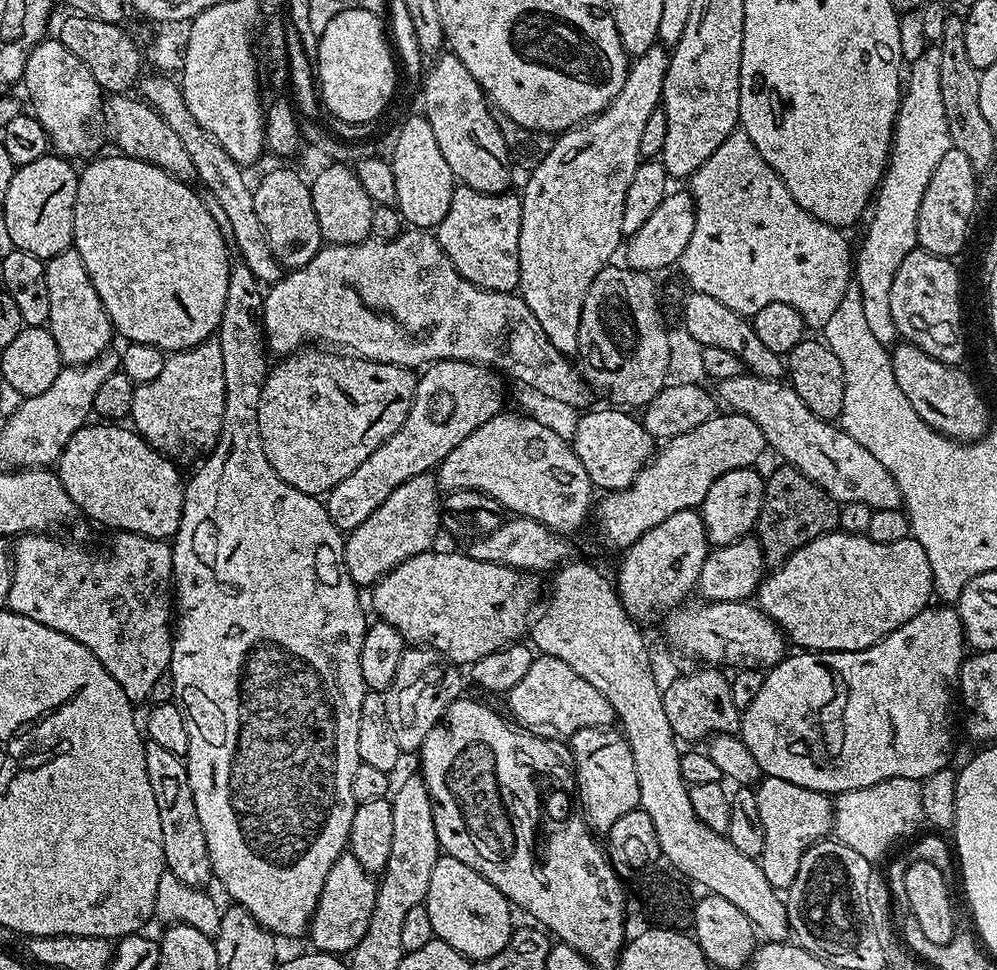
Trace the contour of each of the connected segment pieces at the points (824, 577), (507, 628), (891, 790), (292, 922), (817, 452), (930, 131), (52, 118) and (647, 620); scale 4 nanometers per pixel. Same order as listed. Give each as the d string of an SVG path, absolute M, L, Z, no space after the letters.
M837 530L814 538L760 581L758 606L780 627L789 641L809 652L857 652L874 646L902 626L933 599L932 571L926 550L917 540L879 544L867 534Z
M429 550L402 562L376 581L371 589L372 608L377 612L375 615L394 626L409 645L433 648L457 666L471 666L486 658L486 654L517 643L523 637L520 635L529 631L532 603L536 600L536 584L531 578L505 564L475 560L460 550L452 553Z
M886 778L874 786L862 786L858 790L839 793L834 800L834 836L841 844L858 850L862 858L873 862L888 852L888 847L899 836L908 836L922 824L921 781L910 778Z
M243 262L233 263L228 270L228 285L226 286L226 306L222 306L222 322L218 329L218 339L222 346L222 366L226 377L226 406L224 407L224 417L220 427L220 436L216 439L216 447L211 449L203 457L200 469L191 477L187 477L184 485L184 501L182 502L182 518L176 531L172 545L172 574L174 577L174 639L172 642L172 661L168 671L174 678L174 690L176 700L182 705L184 716L188 719L188 733L190 734L190 746L186 763L188 766L188 777L190 778L190 790L194 794L194 806L198 810L198 822L202 822L202 830L206 834L206 850L210 854L212 863L212 875L222 887L228 891L229 901L235 902L239 907L245 908L267 932L271 932L277 938L283 936L300 936L309 931L312 923L312 915L316 909L318 898L322 894L322 886L326 886L326 876L330 874L330 868L334 862L338 862L340 856L345 855L348 848L348 835L350 834L350 822L354 822L354 810L356 809L356 799L354 798L354 770L358 770L360 755L358 754L358 718L362 715L362 698L366 691L364 679L362 678L362 666L358 663L358 658L362 658L362 638L366 634L369 621L364 620L364 608L360 605L358 585L350 578L346 570L346 558L344 557L344 541L339 528L330 522L330 514L323 499L306 494L302 490L294 490L270 466L266 458L266 450L262 450L262 434L258 430L258 402L262 398L262 385L270 371L270 360L266 355L266 341L264 339L264 292L260 281L254 278L250 266Z
M745 374L719 381L718 388L719 399L723 403L725 400L731 411L741 412L742 415L758 422L758 430L762 430L765 445L771 451L773 448L781 456L779 459L783 463L792 464L802 474L806 474L810 482L822 486L822 490L833 496L837 504L843 506L850 502L862 502L873 510L894 510L901 507L900 491L898 482L894 482L894 474L890 474L890 470L886 470L886 466L882 466L882 462L878 462L878 458L874 458L874 454L870 454L870 450L866 450L862 442L854 442L854 438L850 438L850 434L846 434L843 428L814 415L810 406L806 406L806 402L798 398L791 384Z
M938 55L920 56L906 72L906 91L900 97L900 109L896 115L896 127L892 129L892 151L888 158L888 169L884 179L874 193L874 203L870 208L872 221L864 232L864 241L854 252L854 283L862 294L862 310L866 314L866 322L874 333L874 338L885 346L897 343L898 333L894 326L894 318L890 315L890 285L894 283L894 274L898 274L898 266L902 266L902 258L910 254L910 250L918 247L918 210L922 206L922 194L926 194L926 185L930 182L938 162L946 150L952 148L950 126L946 126L946 109L942 107L942 94L938 90Z
M45 38L38 46L34 46L30 58L26 58L22 88L28 91L28 96L32 99L31 115L36 116L38 122L42 122L42 126L48 131L49 145L59 155L65 158L77 158L76 156L88 158L101 151L100 128L96 123L99 120L101 123L102 120L102 89L98 86L98 82L94 82L94 74L90 74L90 69L75 54L70 54L70 50L66 50L61 40Z
M678 510L678 514L670 514L666 522L658 522L654 530L646 530L646 534L642 534L642 538L638 538L638 542L631 544L623 553L624 561L620 564L620 573L614 576L614 587L620 595L626 614L641 625L652 624L655 620L663 621L669 613L681 607L691 597L688 595L699 585L702 566L709 551L708 535L699 511Z

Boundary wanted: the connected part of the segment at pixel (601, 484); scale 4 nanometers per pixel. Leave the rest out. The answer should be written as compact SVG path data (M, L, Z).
M604 406L597 412L588 410L576 424L576 429L570 435L572 449L578 454L578 462L586 466L586 474L590 474L590 482L597 489L605 493L621 492L623 488L629 488L638 478L644 465L654 455L654 441L652 435L644 429L643 423L636 420L631 411L621 410L616 406Z

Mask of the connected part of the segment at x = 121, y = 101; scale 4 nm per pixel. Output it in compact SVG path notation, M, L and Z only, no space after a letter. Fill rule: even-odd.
M112 94L106 100L106 124L112 127L112 136L121 153L138 162L146 162L150 166L158 166L166 174L176 180L192 182L196 180L196 171L190 160L186 145L178 138L178 134L143 99L132 94Z

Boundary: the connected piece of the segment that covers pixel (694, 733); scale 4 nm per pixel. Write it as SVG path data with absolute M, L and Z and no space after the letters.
M700 666L697 672L688 672L677 680L672 680L663 689L666 719L670 722L670 730L674 730L677 741L701 740L707 741L713 734L736 734L740 731L742 709L734 706L734 697L730 694L731 679L723 676L721 669L716 666Z

